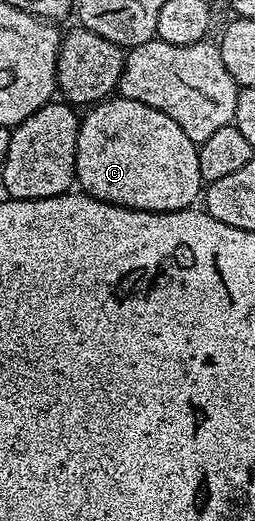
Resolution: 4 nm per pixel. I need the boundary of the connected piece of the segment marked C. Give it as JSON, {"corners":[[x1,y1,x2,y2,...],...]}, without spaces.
{"corners":[[118,95,90,106,82,114,77,135,75,180,82,192,89,197,96,197,98,201,150,213,192,208,200,200,205,188,199,146,189,139,189,135,185,135,185,131,181,131,181,127,177,127,177,123,173,123,165,111,157,111,157,107,145,107,145,103]]}

